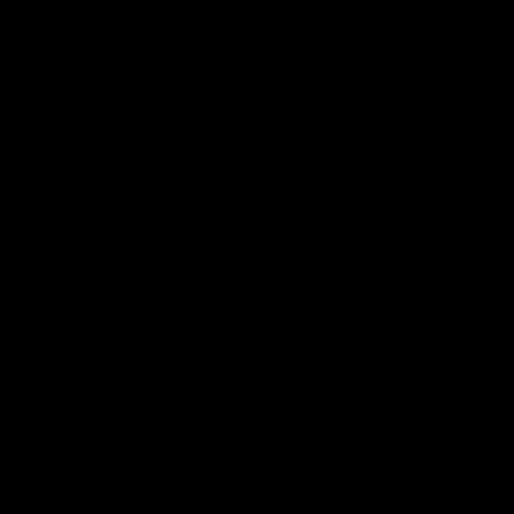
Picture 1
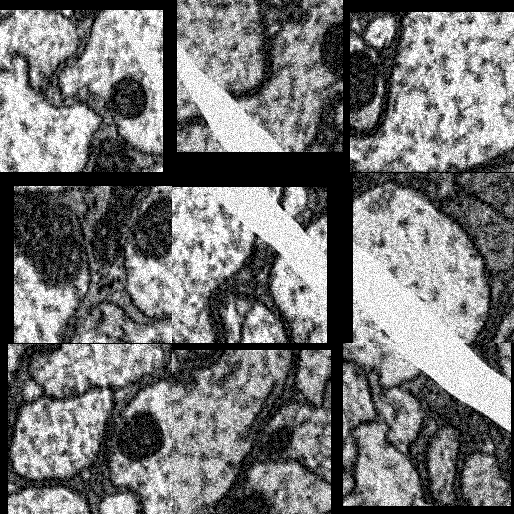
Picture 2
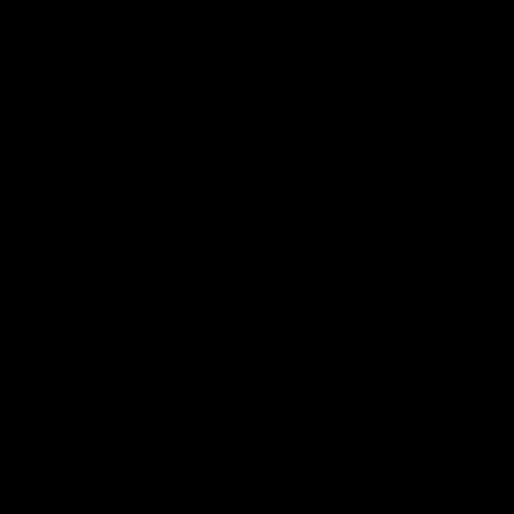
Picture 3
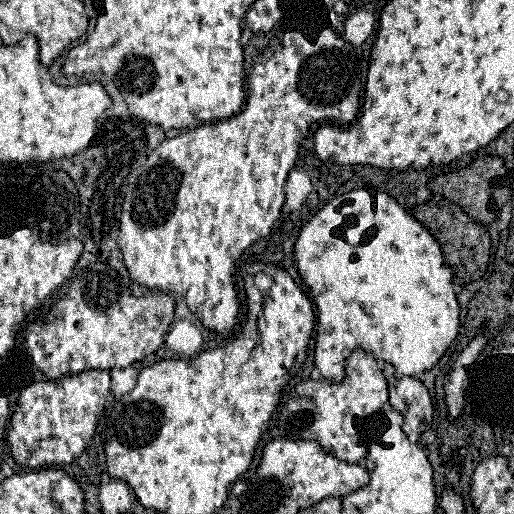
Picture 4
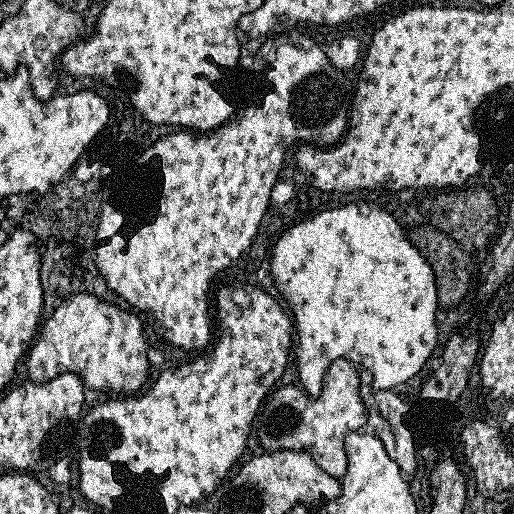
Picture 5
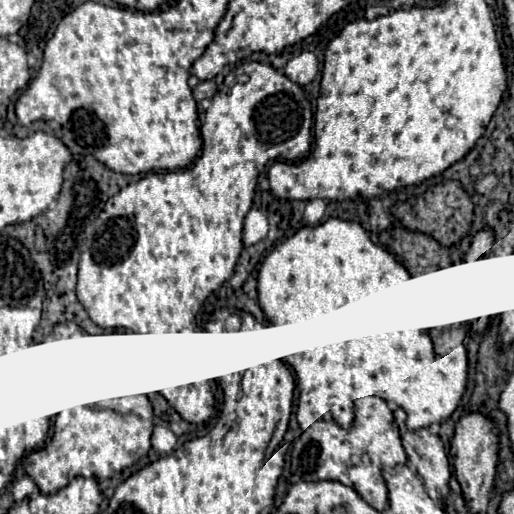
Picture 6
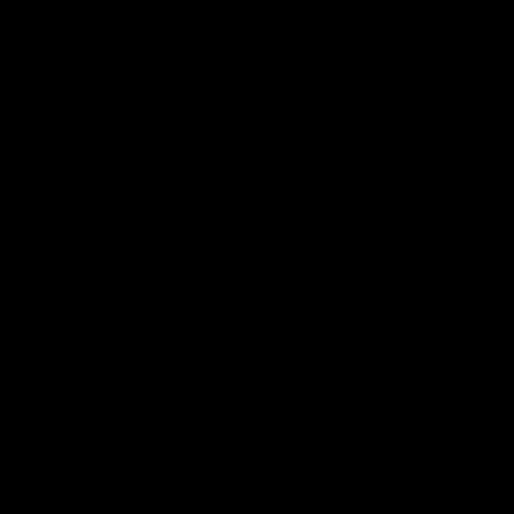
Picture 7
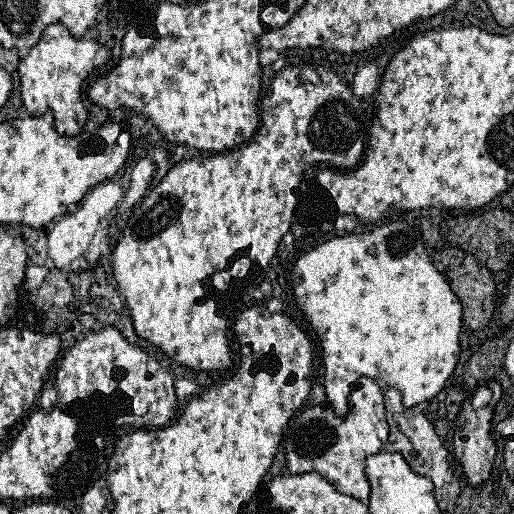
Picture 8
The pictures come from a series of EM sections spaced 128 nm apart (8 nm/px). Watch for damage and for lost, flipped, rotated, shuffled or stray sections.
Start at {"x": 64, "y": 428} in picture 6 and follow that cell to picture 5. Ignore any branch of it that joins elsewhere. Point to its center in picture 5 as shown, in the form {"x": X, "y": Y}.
{"x": 88, "y": 337}

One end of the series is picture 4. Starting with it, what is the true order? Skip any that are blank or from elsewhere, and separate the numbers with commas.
4, 2, 6, 5, 8

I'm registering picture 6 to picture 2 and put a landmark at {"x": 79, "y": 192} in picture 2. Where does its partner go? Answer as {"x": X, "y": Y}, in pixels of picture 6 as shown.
{"x": 25, "y": 212}

